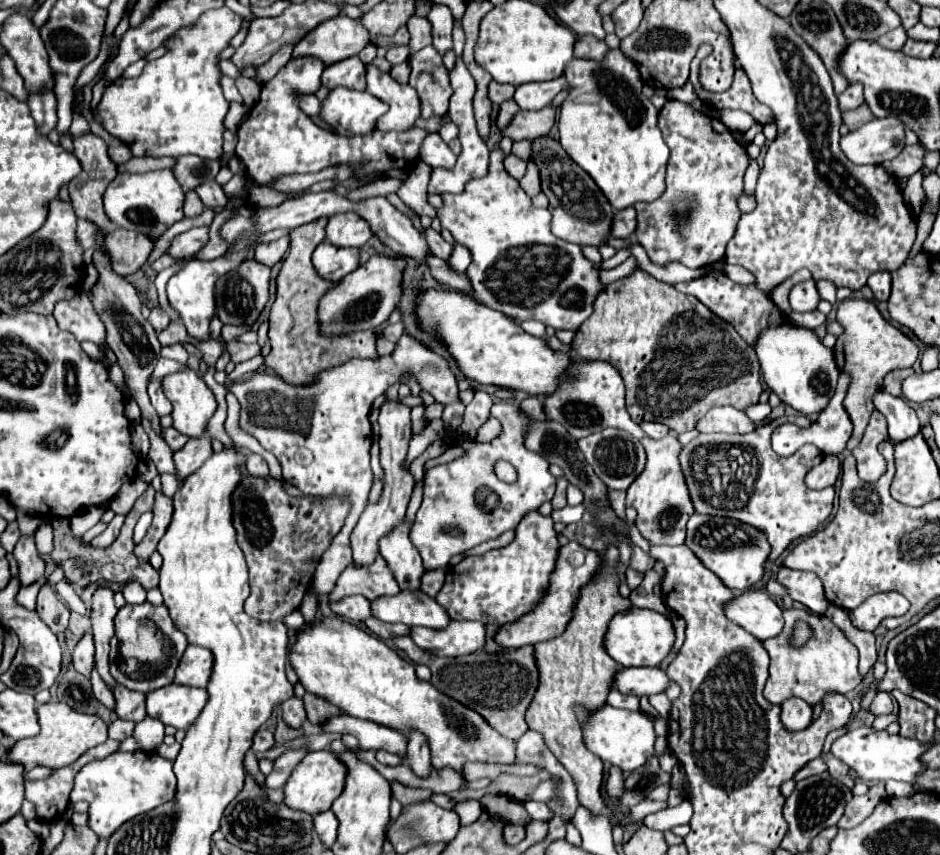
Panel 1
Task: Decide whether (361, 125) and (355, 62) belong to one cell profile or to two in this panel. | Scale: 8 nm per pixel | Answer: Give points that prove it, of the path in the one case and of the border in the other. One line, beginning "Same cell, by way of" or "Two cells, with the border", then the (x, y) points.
Two cells, with the border (330, 91), (333, 88), (336, 88), (337, 86), (346, 86), (351, 90), (366, 91)

